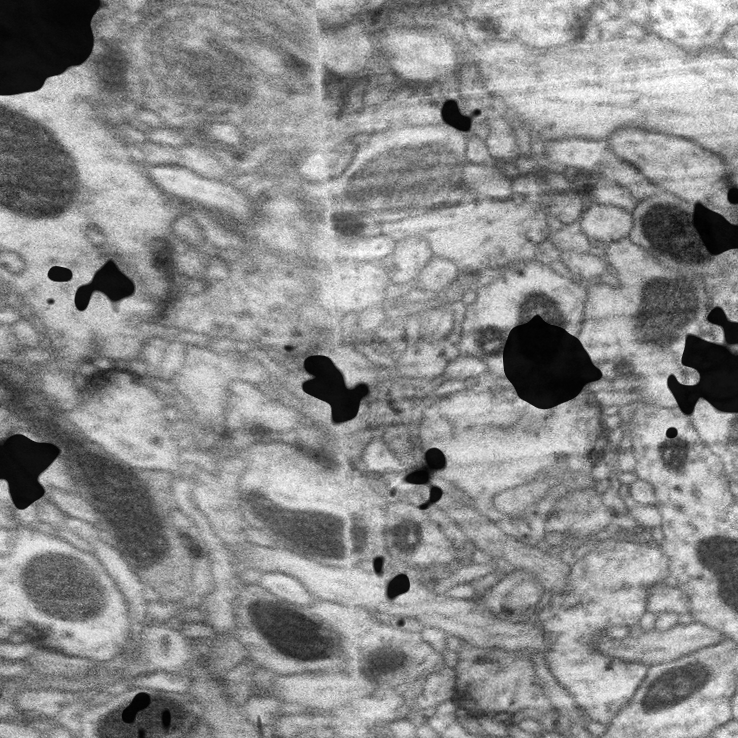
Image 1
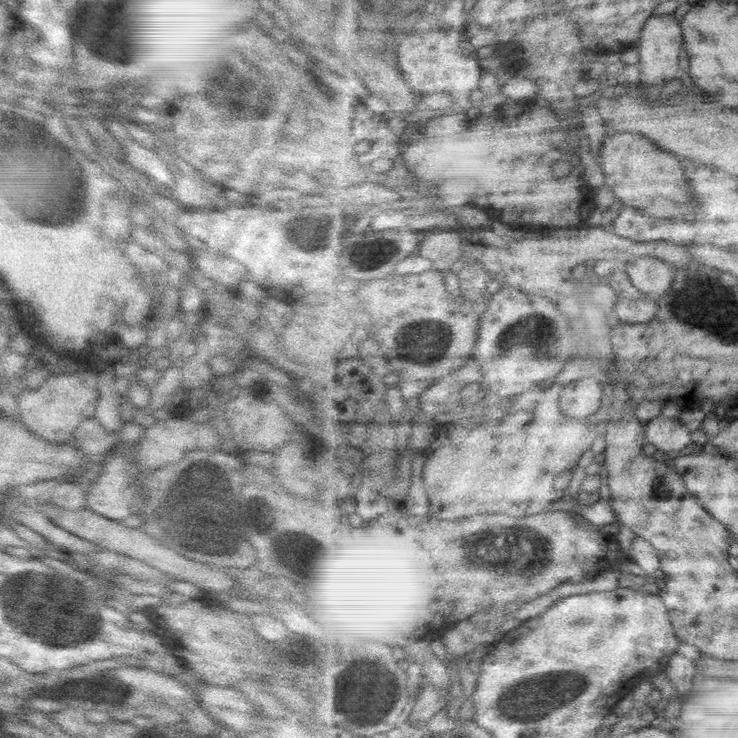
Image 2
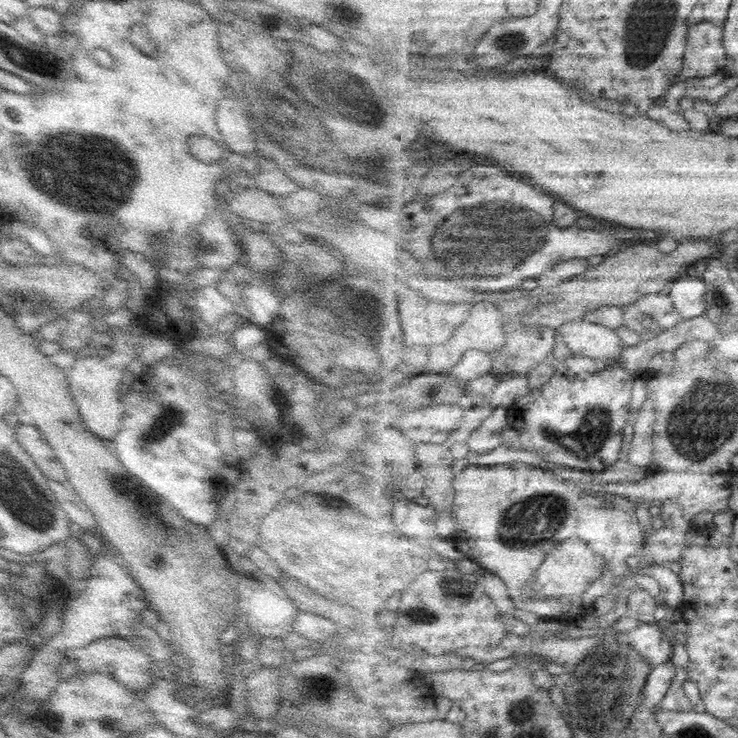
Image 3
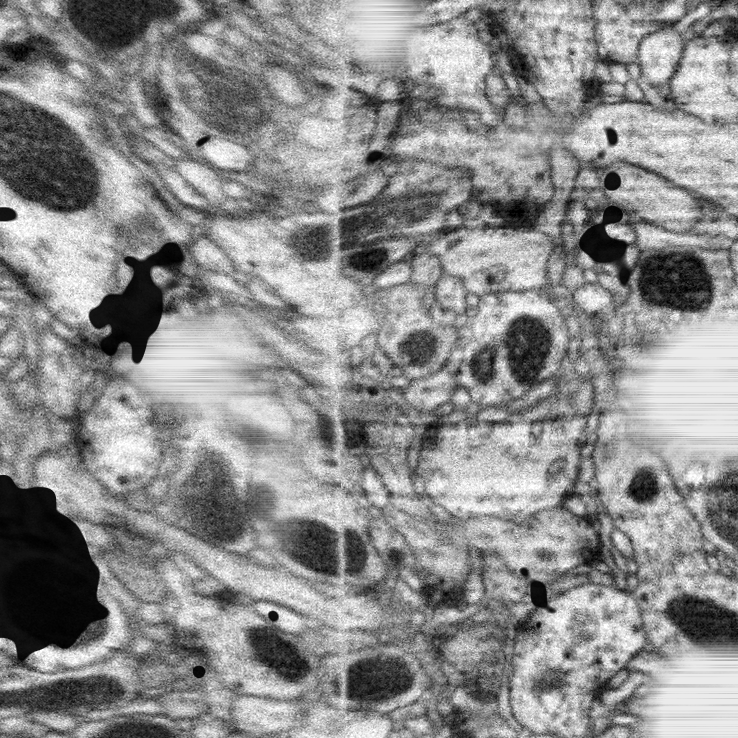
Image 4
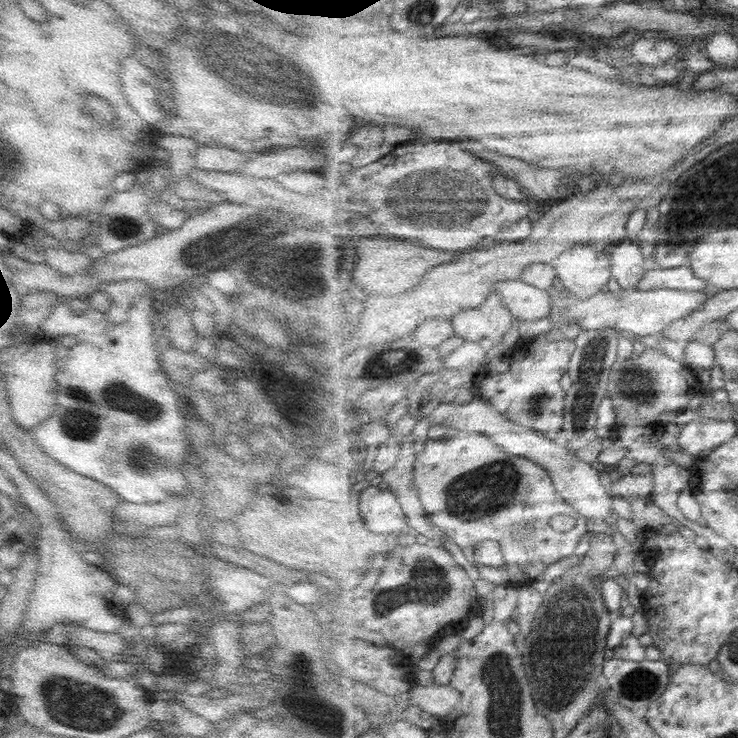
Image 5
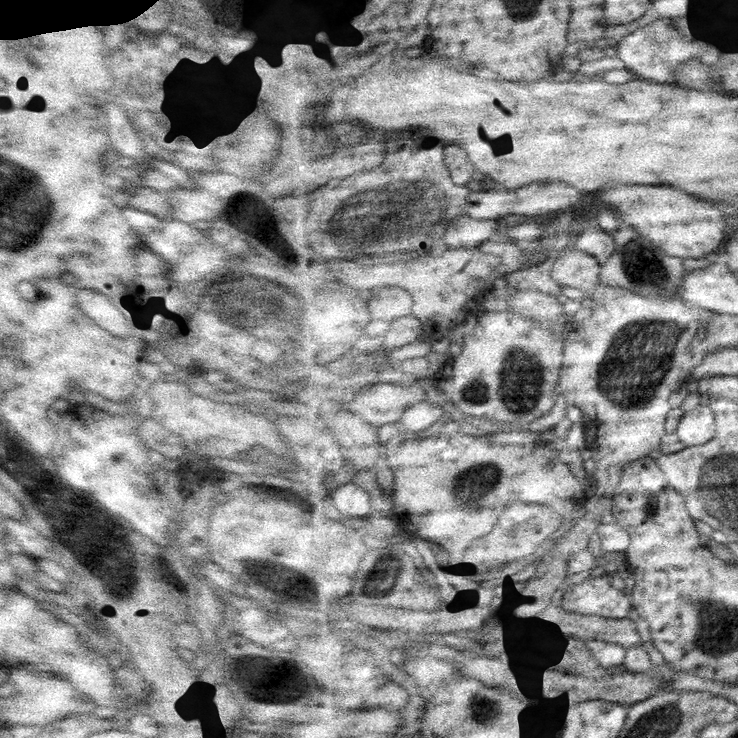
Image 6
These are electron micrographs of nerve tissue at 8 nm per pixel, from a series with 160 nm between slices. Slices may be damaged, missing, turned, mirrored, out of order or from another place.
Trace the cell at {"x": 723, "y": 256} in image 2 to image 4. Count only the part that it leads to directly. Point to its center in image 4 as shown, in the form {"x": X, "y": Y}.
{"x": 650, "y": 237}

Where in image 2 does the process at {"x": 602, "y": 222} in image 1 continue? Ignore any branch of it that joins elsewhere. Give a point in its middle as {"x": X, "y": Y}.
{"x": 655, "y": 279}

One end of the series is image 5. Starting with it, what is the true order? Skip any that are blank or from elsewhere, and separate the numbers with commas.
5, 3, 6, 1, 4, 2

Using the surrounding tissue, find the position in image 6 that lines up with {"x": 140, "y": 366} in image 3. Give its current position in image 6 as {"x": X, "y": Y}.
{"x": 64, "y": 382}

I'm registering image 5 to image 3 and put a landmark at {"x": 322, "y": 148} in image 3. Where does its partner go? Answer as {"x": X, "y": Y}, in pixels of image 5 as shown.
{"x": 257, "y": 126}

